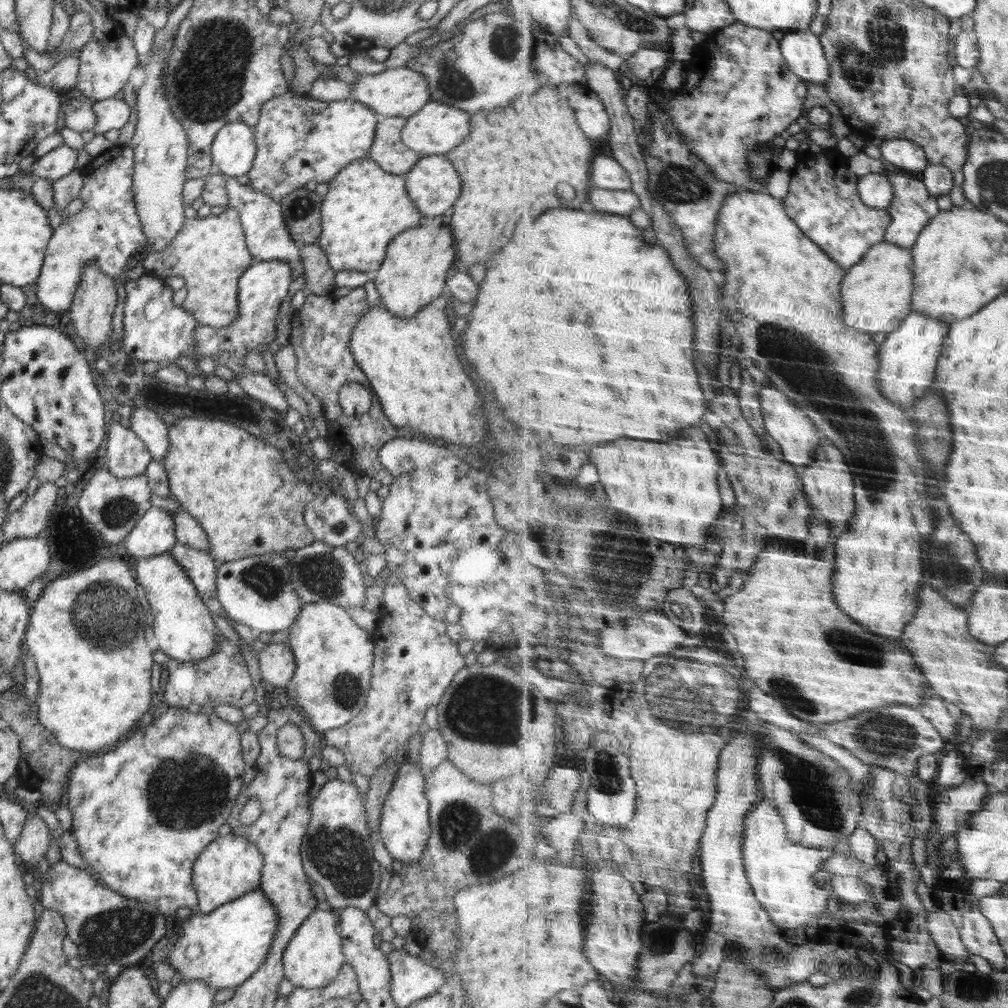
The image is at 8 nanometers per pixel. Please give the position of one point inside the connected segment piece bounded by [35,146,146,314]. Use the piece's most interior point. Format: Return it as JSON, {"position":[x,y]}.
{"position":[107,231]}

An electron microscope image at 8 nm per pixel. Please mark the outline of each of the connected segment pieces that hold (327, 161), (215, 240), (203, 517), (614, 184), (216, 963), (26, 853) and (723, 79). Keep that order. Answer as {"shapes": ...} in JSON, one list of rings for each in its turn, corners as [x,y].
{"shapes":[[[[291,89],[286,94],[268,100],[262,105],[256,126],[252,128],[256,146],[252,168],[247,172],[251,187],[274,199],[288,196],[293,190],[304,190],[310,180],[328,182],[345,166],[356,159],[367,156],[376,136],[380,116],[357,101],[336,100],[334,102],[315,100],[300,96]]],[[[234,208],[214,211],[206,218],[186,219],[170,244],[143,260],[147,274],[184,278],[187,296],[181,307],[191,312],[200,325],[224,328],[238,318],[238,281],[256,260],[245,243],[240,216]]],[[[200,417],[176,418],[174,424],[169,426],[169,441],[170,444],[162,463],[166,469],[171,496],[177,500],[180,508],[184,509],[190,516],[193,516],[196,522],[205,530],[210,546],[212,546],[210,552],[207,552],[207,554],[210,555],[214,561],[232,561],[250,556],[282,553],[288,551],[288,549],[305,548],[305,546],[315,541],[314,535],[306,526],[303,512],[307,503],[314,499],[316,495],[310,491],[308,483],[302,482],[300,478],[296,478],[296,474],[292,472],[292,468],[286,466],[286,462],[284,462],[284,457],[280,450],[276,450],[274,446],[270,446],[265,440],[250,434],[242,427],[238,428],[238,426],[234,426],[234,424],[226,424],[226,422],[222,420],[201,420]]],[[[598,156],[598,164],[594,164],[594,184],[603,189],[630,191],[633,178],[616,157]]],[[[260,888],[243,894],[240,898],[221,904],[209,913],[194,912],[185,920],[175,921],[169,936],[176,936],[176,943],[167,956],[168,962],[178,971],[183,980],[203,980],[215,992],[222,988],[235,988],[249,979],[266,958],[279,925],[277,910]]],[[[28,815],[20,838],[13,842],[13,849],[19,861],[26,861],[36,866],[37,862],[48,852],[51,832],[39,816]]],[[[738,20],[732,26],[721,29],[724,36],[724,48],[728,48],[728,54],[716,62],[714,76],[704,78],[700,84],[700,90],[696,89],[696,74],[689,65],[688,82],[683,88],[670,93],[663,105],[669,119],[676,124],[678,133],[686,137],[690,149],[705,160],[713,172],[716,172],[722,180],[728,180],[732,184],[745,186],[752,191],[765,191],[765,185],[757,181],[751,172],[751,154],[758,150],[765,142],[773,141],[786,132],[800,116],[807,114],[806,98],[810,93],[810,82],[797,76],[790,69],[789,61],[783,55],[781,41],[774,38],[772,31],[763,28],[756,28]]]]}

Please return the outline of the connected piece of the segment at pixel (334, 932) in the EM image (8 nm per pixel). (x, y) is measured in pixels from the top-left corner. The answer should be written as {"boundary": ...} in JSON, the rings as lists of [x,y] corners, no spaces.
{"boundary":[[[319,906],[304,919],[286,945],[283,954],[285,977],[294,987],[322,988],[339,973],[344,963],[337,912],[325,906]]]}

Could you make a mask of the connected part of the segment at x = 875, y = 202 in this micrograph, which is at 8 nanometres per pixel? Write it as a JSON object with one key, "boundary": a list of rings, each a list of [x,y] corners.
{"boundary":[[[888,173],[861,177],[859,188],[862,200],[872,208],[889,209],[893,203],[895,190]]]}

